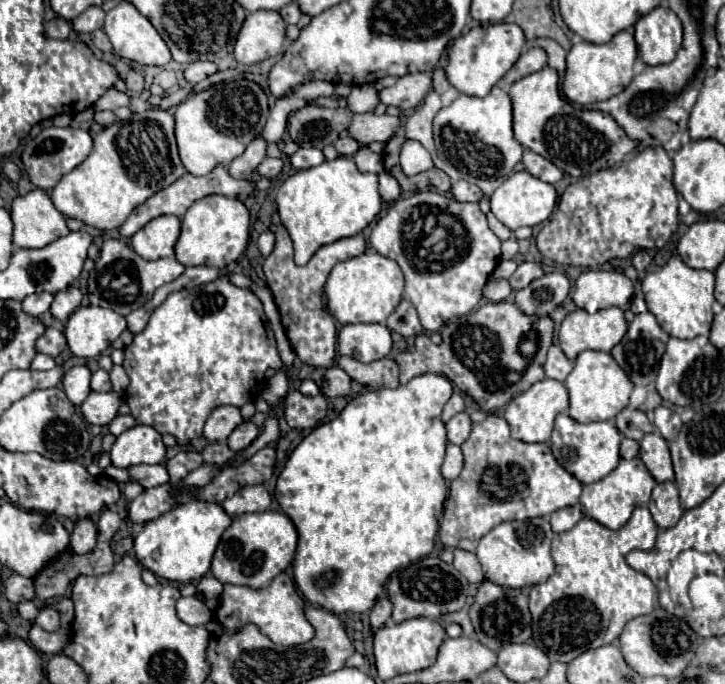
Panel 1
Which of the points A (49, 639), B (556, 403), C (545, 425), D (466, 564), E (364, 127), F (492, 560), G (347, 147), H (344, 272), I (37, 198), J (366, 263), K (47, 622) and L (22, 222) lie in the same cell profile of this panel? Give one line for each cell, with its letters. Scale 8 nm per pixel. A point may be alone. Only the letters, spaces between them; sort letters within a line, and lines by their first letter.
A
B C
D
E
F
G
H J
I L
K

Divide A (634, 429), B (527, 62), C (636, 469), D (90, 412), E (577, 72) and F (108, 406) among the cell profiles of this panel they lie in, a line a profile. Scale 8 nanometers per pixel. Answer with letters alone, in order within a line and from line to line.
A
B
C
D F
E

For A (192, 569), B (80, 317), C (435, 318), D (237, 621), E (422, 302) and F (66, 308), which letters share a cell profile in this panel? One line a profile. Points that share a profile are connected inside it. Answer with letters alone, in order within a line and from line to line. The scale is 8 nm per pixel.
A
B
C E
D
F

